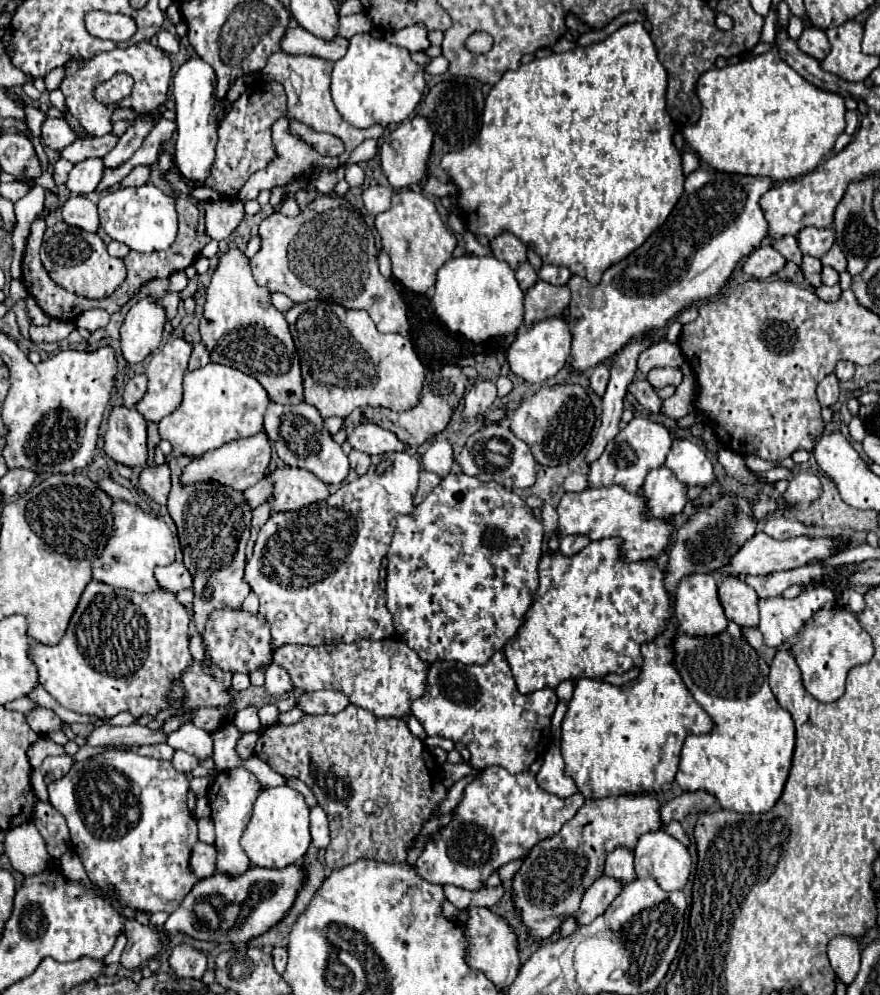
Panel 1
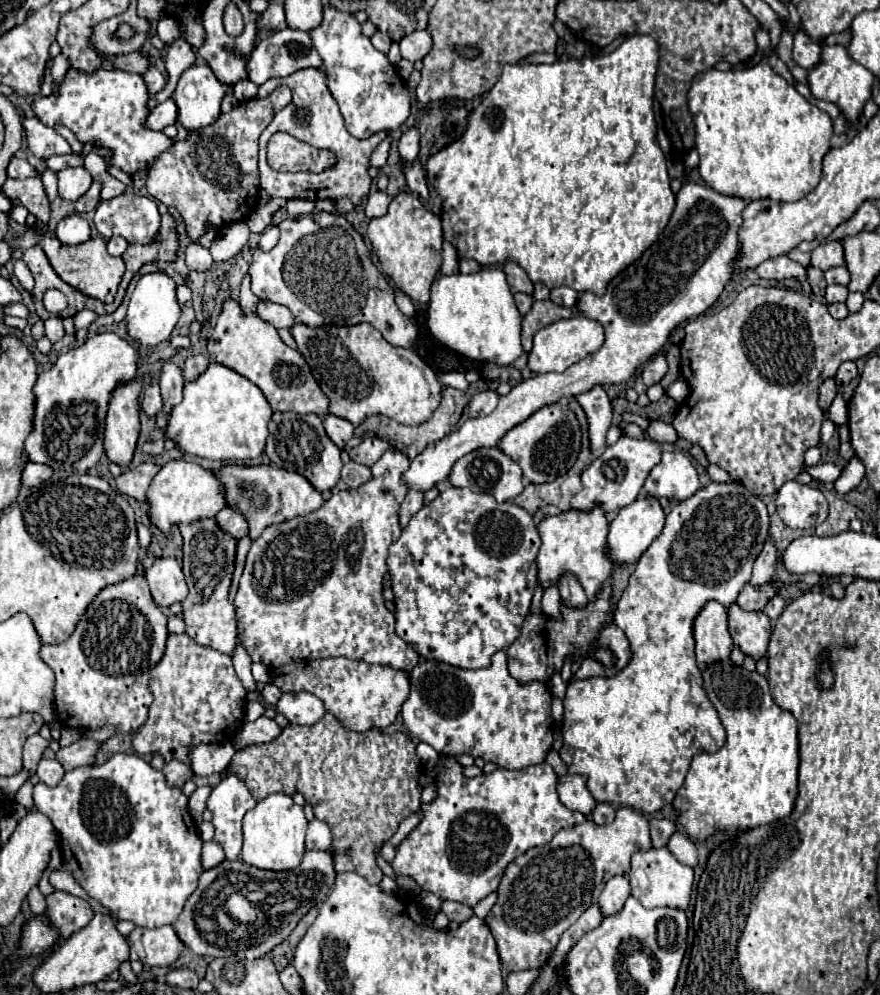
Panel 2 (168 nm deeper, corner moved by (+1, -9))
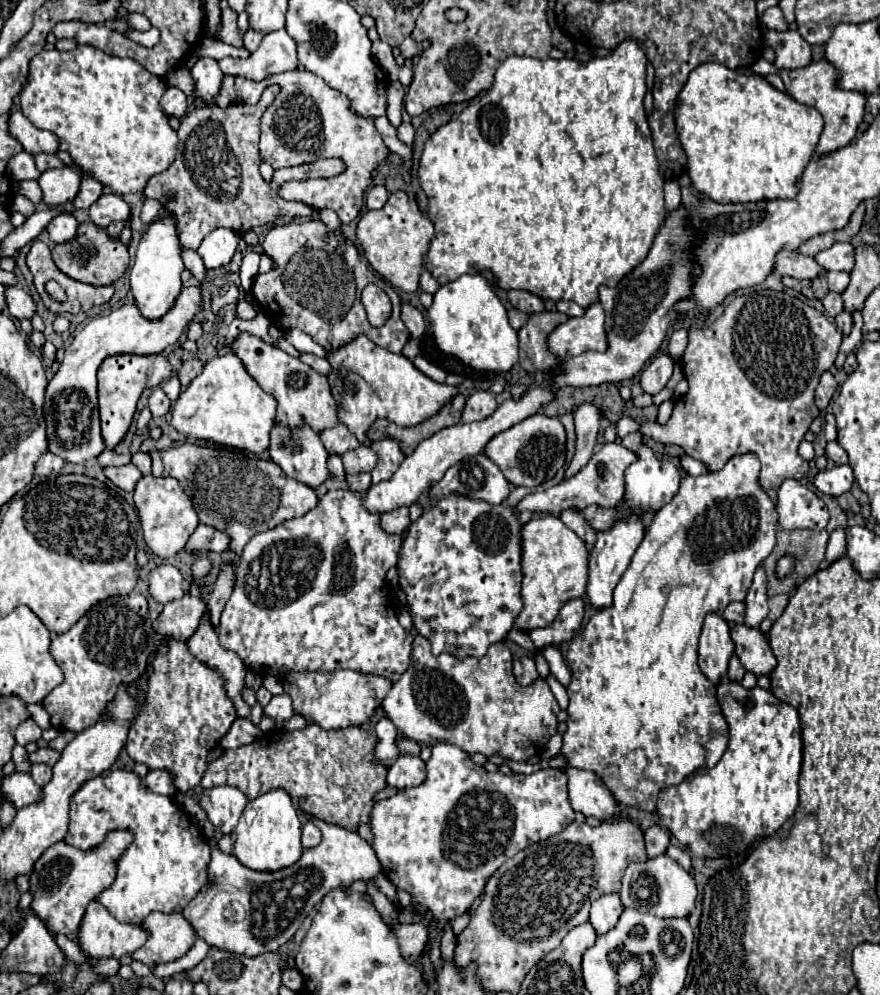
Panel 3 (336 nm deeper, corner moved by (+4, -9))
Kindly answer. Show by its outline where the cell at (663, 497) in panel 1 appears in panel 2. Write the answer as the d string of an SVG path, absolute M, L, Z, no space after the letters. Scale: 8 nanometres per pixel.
M640 497L632 505L624 507L618 511L618 515L610 521L608 527L608 539L606 539L606 555L616 563L616 565L628 565L636 563L640 555L648 549L654 537L660 535L664 529L664 511L654 497Z

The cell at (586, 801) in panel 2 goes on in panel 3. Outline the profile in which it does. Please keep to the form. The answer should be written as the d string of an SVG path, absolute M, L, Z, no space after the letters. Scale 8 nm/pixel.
M567 767L565 773L569 777L569 801L575 811L601 821L613 817L619 811L617 801L613 795L609 795L609 791L605 791L605 785L595 773L575 767Z

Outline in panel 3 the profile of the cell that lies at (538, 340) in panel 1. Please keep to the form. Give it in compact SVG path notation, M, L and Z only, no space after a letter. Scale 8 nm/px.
M593 303L585 309L583 317L569 319L555 327L547 337L549 351L563 359L563 357L577 357L585 351L605 351L607 337L603 327L605 315L601 303Z

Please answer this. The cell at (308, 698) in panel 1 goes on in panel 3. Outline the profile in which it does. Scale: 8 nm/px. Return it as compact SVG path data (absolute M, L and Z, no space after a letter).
M283 693L283 695L275 695L269 705L265 705L265 715L269 715L273 721L287 721L295 715L293 709L293 699Z

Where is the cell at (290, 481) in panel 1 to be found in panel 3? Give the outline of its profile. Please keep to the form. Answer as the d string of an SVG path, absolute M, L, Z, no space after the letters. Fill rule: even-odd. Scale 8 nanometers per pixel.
M183 443L161 453L165 473L179 479L185 493L193 499L199 511L199 523L217 527L231 537L229 549L239 557L247 541L259 533L281 525L287 519L305 515L317 507L317 495L311 487L287 477L273 461L251 457L245 451L231 447L199 447ZM275 489L279 491L279 503L275 509Z

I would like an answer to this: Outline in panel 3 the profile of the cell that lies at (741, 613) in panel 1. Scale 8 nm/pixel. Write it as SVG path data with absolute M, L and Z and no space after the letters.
M745 623L731 627L731 639L735 643L735 653L741 665L759 675L769 675L777 665L775 655L771 653L769 641L759 627L749 627Z

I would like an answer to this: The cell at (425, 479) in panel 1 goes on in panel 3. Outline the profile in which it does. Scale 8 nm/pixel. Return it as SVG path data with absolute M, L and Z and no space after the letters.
M397 507L397 511L387 511L381 515L381 527L389 533L403 533L411 523L409 509L407 507Z

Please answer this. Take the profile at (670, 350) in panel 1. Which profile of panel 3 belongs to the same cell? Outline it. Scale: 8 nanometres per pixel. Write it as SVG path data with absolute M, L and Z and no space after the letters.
M657 355L641 373L641 389L649 395L661 391L673 375L673 359L669 355Z

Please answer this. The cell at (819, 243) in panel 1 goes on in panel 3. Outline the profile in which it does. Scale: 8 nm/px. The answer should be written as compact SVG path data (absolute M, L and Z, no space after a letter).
M833 243L833 247L819 251L815 255L815 261L825 271L851 271L853 269L853 245L851 243Z

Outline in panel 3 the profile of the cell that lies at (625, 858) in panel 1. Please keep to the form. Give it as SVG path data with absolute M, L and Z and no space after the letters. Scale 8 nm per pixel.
M605 893L591 905L591 917L589 923L593 923L597 935L613 929L619 921L619 915L623 913L623 903L619 899L619 893Z

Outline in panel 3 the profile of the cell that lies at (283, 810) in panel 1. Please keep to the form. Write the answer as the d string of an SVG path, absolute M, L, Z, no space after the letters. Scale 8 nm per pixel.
M281 789L267 791L265 795L259 795L257 799L247 803L235 829L233 855L245 867L255 871L277 871L277 869L289 867L297 863L303 853L301 829L303 829L303 823L299 821L299 815L291 803L291 797Z

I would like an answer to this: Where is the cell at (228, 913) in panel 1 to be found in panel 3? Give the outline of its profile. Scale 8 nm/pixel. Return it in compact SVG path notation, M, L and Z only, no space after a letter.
M321 819L309 821L323 831L323 841L313 847L313 851L305 851L295 865L279 871L253 871L241 865L235 855L221 853L215 839L209 839L209 881L181 911L197 937L205 939L209 947L245 957L277 951L295 935L303 919L331 889L351 885L359 879L369 881L381 873L381 863L377 865L375 851L355 831L345 831L343 827L329 825Z

